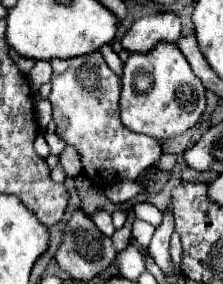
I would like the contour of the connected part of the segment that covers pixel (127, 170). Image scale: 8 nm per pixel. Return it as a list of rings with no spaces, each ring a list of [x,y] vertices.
[[[99,51],[73,57],[73,59],[53,59],[53,91],[49,101],[53,103],[53,121],[57,123],[57,133],[73,145],[83,163],[83,171],[97,183],[107,185],[115,177],[137,179],[141,171],[151,167],[161,157],[159,141],[149,135],[137,135],[129,131],[119,119],[119,77],[107,67]]]

